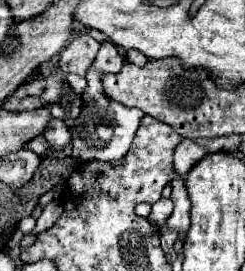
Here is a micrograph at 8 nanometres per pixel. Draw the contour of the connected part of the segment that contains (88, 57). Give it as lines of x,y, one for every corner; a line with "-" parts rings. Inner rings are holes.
83,32
75,36
75,40
61,52
59,66
63,72
85,76
97,56
97,50
99,50
99,42
93,40
87,32

